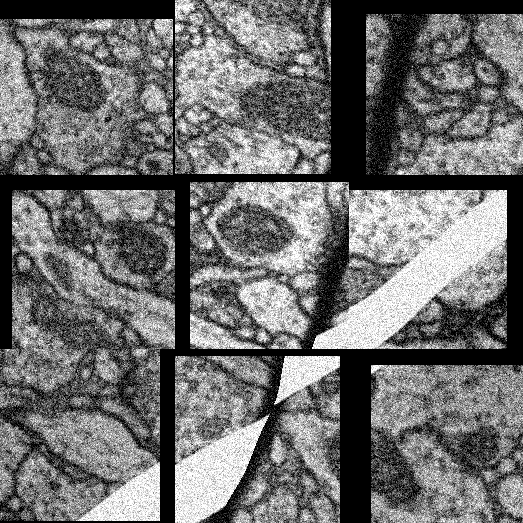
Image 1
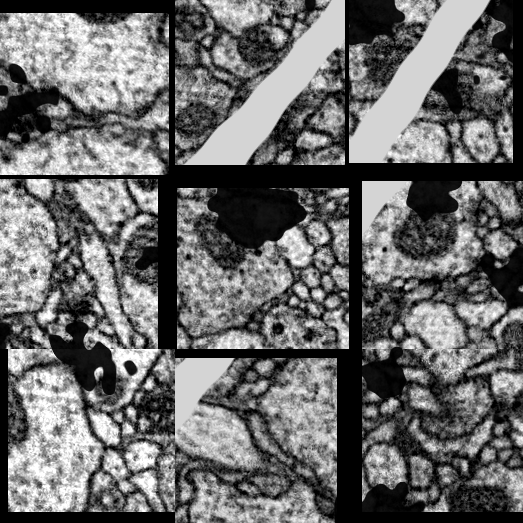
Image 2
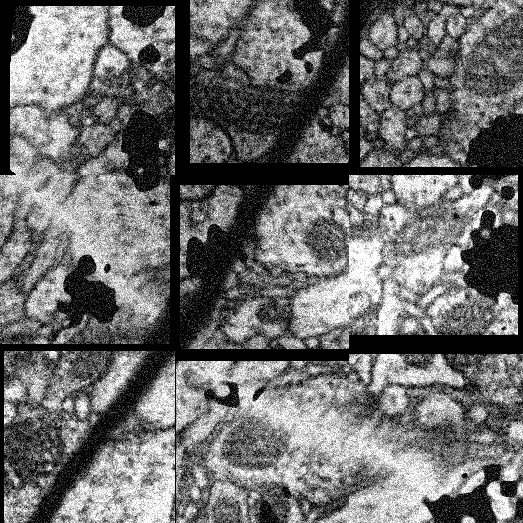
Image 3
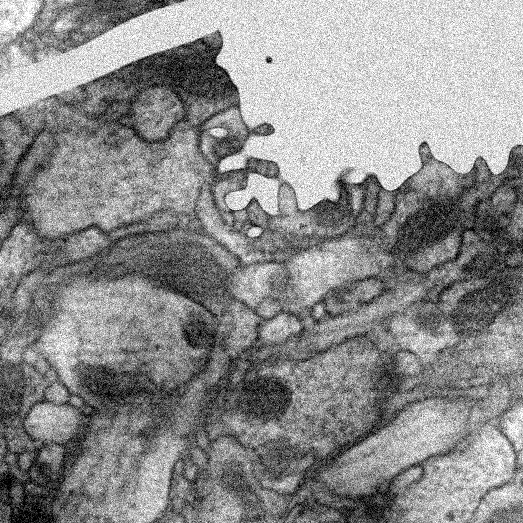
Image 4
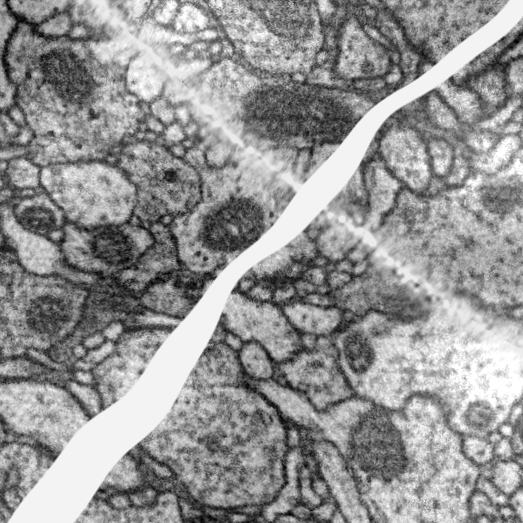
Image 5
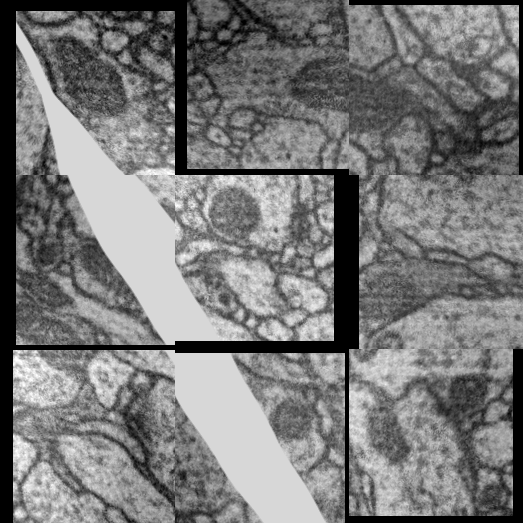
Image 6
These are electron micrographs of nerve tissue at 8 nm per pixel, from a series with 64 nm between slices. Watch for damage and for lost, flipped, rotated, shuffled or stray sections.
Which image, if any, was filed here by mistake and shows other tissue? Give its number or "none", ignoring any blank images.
none

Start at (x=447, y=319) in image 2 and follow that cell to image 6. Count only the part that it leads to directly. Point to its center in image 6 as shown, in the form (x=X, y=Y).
(x=253, y=282)

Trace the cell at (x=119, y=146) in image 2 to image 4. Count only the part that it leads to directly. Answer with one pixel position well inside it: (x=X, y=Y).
(x=103, y=337)

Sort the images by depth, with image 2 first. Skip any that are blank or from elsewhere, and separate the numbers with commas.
2, 5, 1, 6, 4, 3

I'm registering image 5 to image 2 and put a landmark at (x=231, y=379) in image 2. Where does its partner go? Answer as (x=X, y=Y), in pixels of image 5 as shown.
(x=61, y=357)

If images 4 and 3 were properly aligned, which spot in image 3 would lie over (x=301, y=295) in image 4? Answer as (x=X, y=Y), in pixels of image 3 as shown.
(x=295, y=331)

